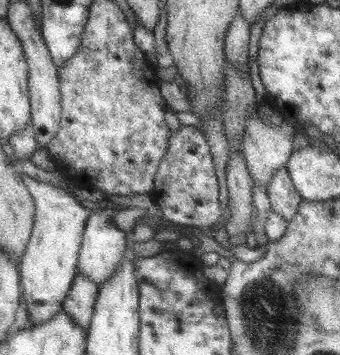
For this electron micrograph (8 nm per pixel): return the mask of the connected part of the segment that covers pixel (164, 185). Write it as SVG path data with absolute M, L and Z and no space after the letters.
M183 125L169 137L167 153L160 161L152 195L162 209L163 217L172 222L174 229L193 226L205 230L216 224L223 214L218 199L218 178L206 140L204 131L194 125Z

